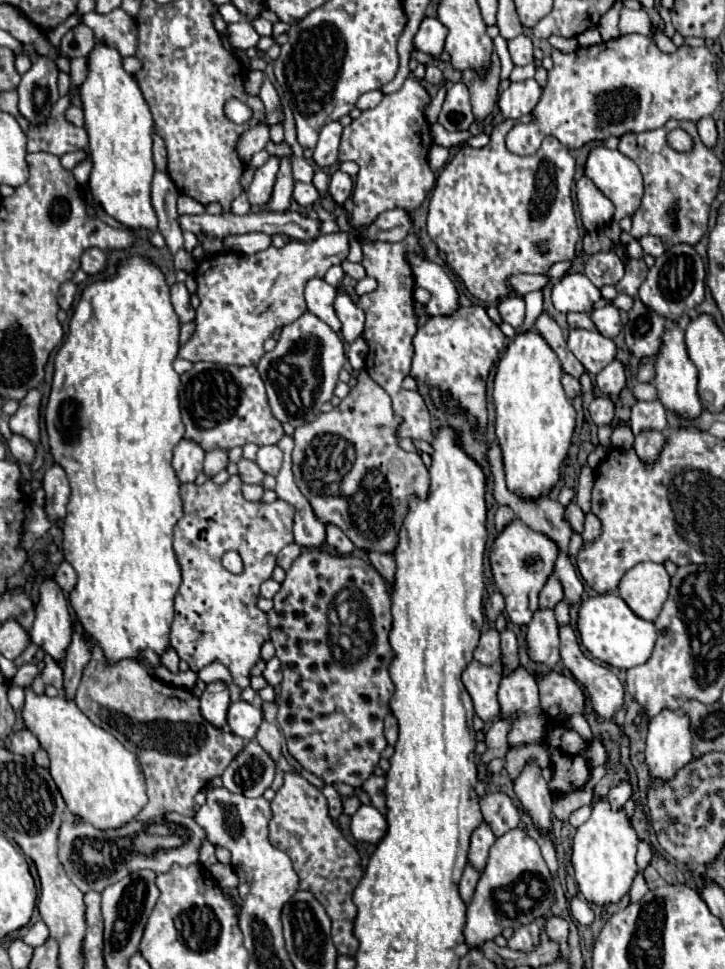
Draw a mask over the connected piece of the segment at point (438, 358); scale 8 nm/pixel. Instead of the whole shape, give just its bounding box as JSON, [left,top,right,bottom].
[412,306,504,426]

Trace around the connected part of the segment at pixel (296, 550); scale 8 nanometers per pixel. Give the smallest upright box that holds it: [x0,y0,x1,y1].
[278,542,302,570]

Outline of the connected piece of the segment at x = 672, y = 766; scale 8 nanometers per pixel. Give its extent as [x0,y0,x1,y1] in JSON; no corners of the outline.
[646,710,692,782]

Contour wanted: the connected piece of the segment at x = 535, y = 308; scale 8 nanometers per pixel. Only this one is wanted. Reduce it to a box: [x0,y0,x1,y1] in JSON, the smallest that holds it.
[520,292,542,332]

